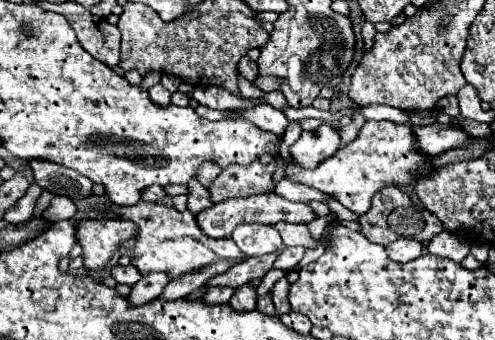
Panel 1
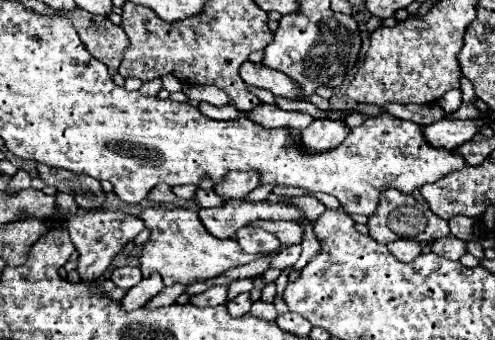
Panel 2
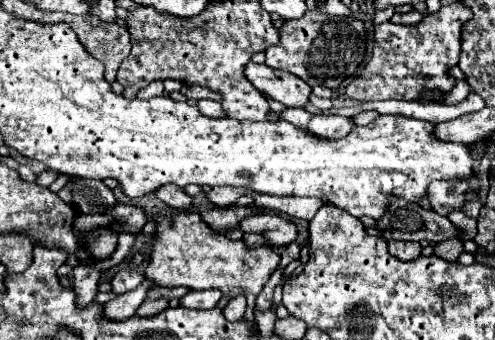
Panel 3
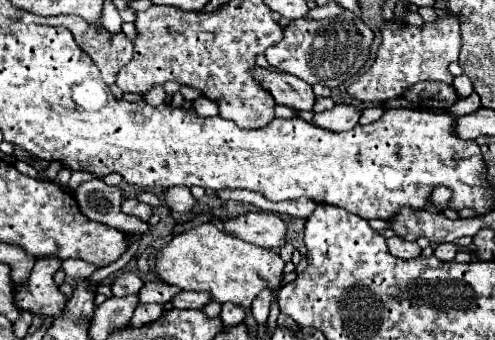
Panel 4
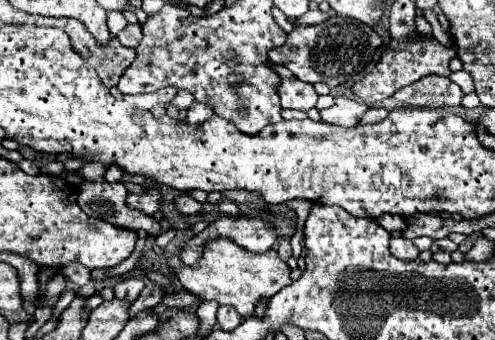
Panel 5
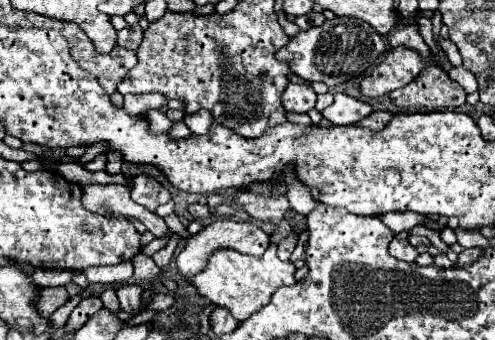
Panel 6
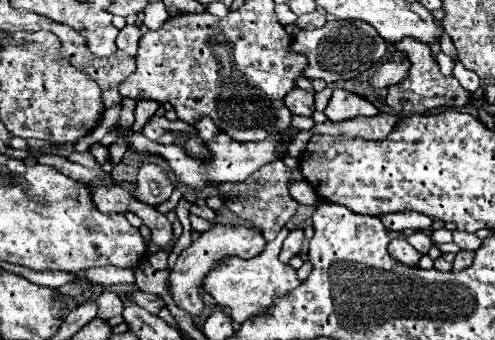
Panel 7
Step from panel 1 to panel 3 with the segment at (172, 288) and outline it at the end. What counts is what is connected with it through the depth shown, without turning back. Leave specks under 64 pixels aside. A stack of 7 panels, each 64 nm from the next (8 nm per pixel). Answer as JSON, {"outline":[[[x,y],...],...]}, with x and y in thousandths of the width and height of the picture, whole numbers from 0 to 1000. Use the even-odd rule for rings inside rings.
{"outline":[[[319,876],[319,882],[291,882],[291,894],[275,912],[275,929],[283,935],[303,935],[323,924],[327,912],[339,906],[339,882],[335,876]]]}

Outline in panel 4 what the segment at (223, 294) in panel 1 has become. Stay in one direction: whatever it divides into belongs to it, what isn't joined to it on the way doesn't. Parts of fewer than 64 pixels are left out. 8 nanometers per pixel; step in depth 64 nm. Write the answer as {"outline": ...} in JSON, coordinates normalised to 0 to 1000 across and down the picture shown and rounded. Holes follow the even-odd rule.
{"outline":[[[360,859],[347,882],[352,906],[408,906],[416,888],[424,888],[424,871],[416,859]]]}

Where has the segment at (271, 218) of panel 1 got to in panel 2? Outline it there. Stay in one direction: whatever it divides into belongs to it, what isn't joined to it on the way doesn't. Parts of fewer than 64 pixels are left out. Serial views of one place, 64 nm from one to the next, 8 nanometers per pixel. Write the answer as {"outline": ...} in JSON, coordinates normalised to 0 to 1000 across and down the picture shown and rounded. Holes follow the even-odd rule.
{"outline":[[[461,588],[444,612],[408,612],[404,647],[416,676],[436,700],[465,700],[489,665],[501,665],[509,647],[614,647],[614,629],[582,600],[549,600],[549,594],[493,594],[493,588]]]}

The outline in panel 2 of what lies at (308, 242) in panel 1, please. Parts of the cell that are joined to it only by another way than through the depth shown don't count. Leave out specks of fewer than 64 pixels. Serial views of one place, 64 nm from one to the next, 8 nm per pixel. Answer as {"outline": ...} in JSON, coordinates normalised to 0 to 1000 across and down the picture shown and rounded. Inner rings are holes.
{"outline":[[[517,647],[517,659],[505,659],[509,671],[529,671],[545,688],[554,688],[570,724],[606,718],[610,706],[610,671],[602,653],[582,647]]]}

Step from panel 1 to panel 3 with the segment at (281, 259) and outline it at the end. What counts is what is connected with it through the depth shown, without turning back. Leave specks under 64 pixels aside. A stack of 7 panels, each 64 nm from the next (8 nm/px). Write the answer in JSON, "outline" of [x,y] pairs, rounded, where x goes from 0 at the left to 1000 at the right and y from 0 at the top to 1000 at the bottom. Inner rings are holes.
{"outline":[[[590,712],[590,718],[574,724],[570,741],[566,741],[566,753],[570,753],[570,782],[582,782],[594,759],[606,759],[606,729],[602,729],[602,718]]]}

